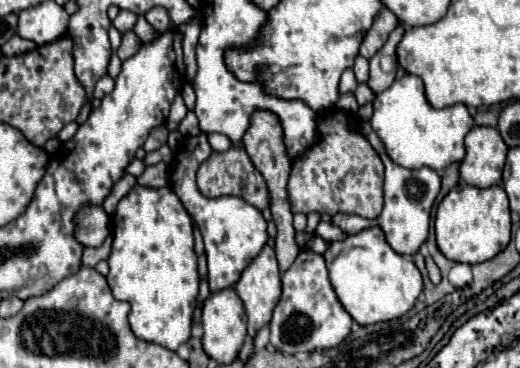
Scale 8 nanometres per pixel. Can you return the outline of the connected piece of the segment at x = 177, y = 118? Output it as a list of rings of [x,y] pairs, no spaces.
[[[177,94],[177,96],[175,96],[175,102],[173,102],[173,106],[171,106],[169,120],[167,120],[167,130],[169,130],[169,132],[175,132],[177,126],[179,126],[179,122],[185,118],[185,114],[187,114],[185,102],[183,102],[183,98]]]

